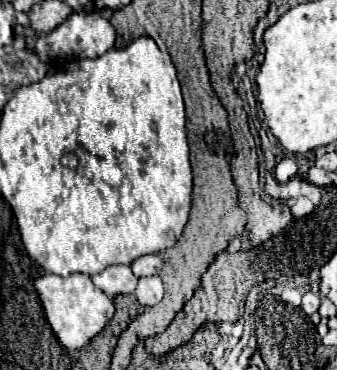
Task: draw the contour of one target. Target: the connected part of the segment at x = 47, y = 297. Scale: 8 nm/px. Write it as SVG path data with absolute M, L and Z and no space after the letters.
M72 273L70 277L44 275L34 281L34 287L38 291L50 327L68 351L82 349L94 335L98 335L106 327L106 323L114 315L114 303L84 273Z

